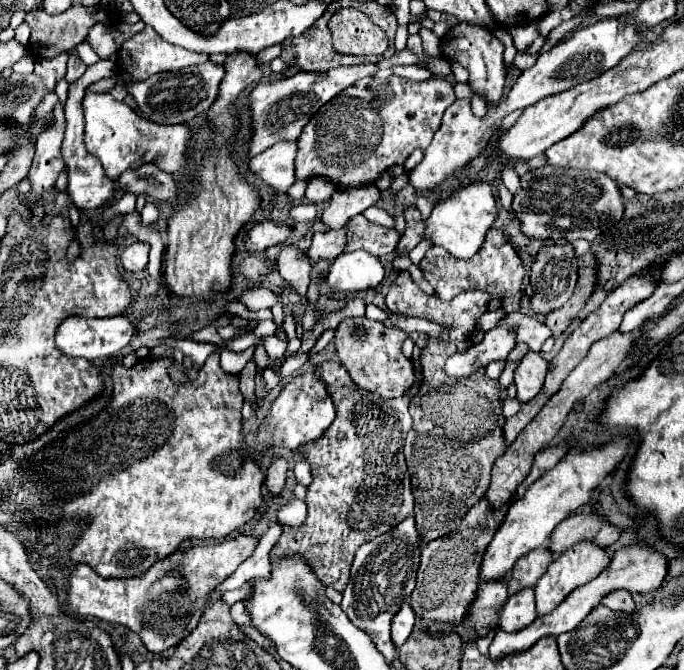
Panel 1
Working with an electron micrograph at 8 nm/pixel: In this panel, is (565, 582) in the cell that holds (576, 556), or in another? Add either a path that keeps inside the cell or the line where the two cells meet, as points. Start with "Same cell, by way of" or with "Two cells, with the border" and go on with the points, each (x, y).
Same cell, by way of (566, 582)

